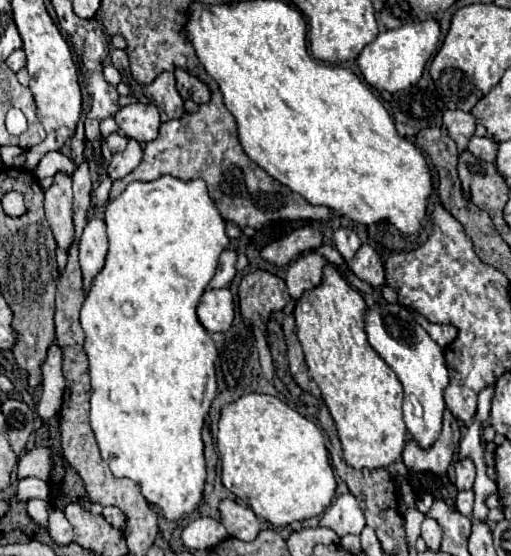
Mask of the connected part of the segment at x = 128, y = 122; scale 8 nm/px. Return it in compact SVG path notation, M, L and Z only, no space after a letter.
M130 103L116 113L118 127L138 143L148 143L158 137L160 111L152 103Z

